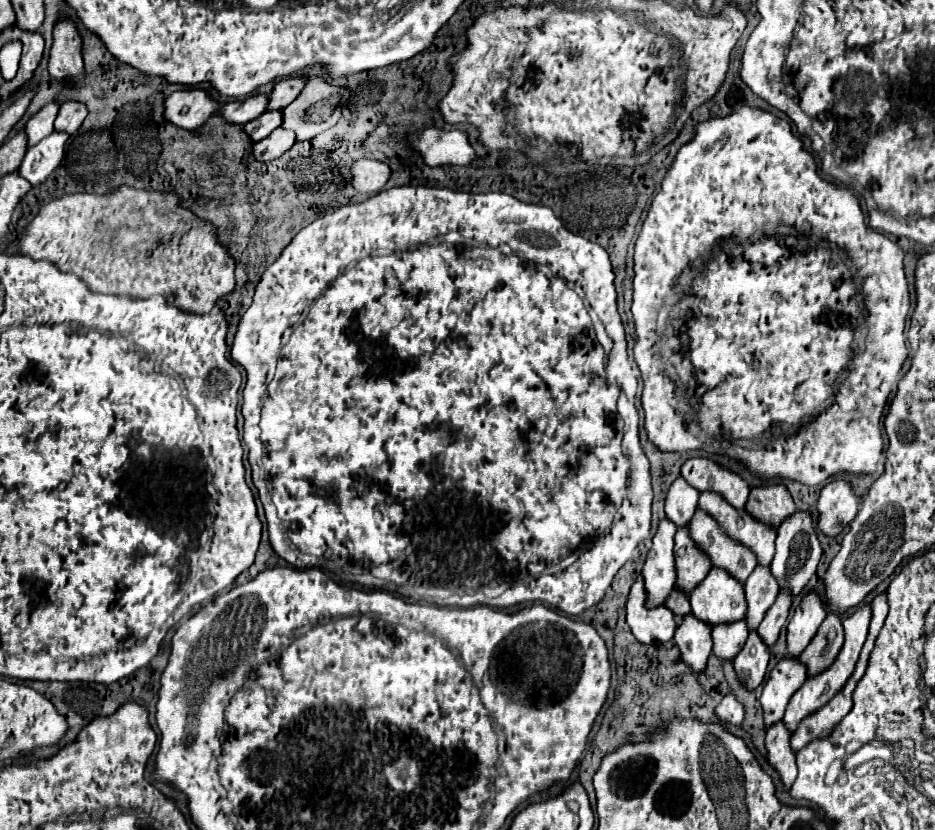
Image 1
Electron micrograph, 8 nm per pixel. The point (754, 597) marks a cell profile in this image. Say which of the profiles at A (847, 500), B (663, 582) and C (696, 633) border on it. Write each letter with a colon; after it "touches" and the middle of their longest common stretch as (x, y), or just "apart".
A: apart
B: apart
C: apart

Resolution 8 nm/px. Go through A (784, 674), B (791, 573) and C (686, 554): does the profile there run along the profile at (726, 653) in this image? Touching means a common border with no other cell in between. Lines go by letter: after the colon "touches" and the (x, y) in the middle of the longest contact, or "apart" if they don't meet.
A: apart
B: apart
C: apart

